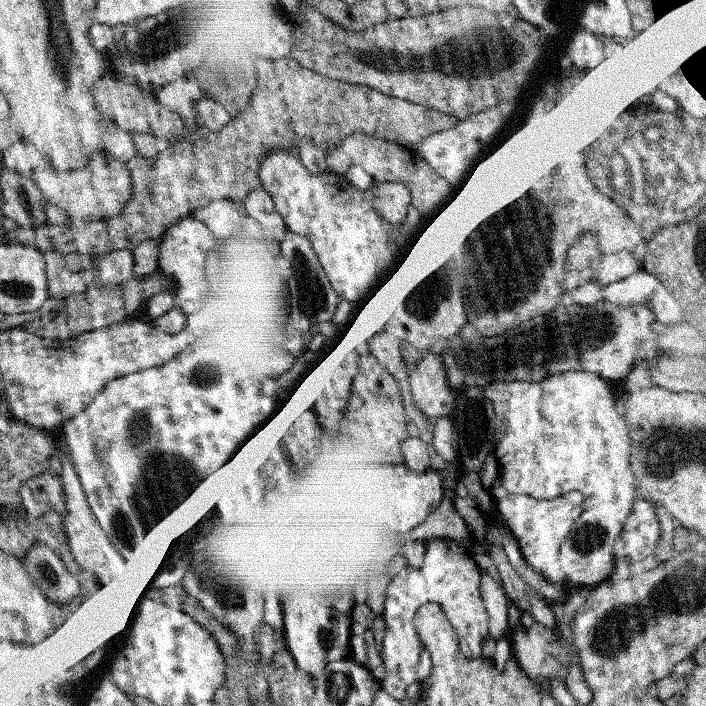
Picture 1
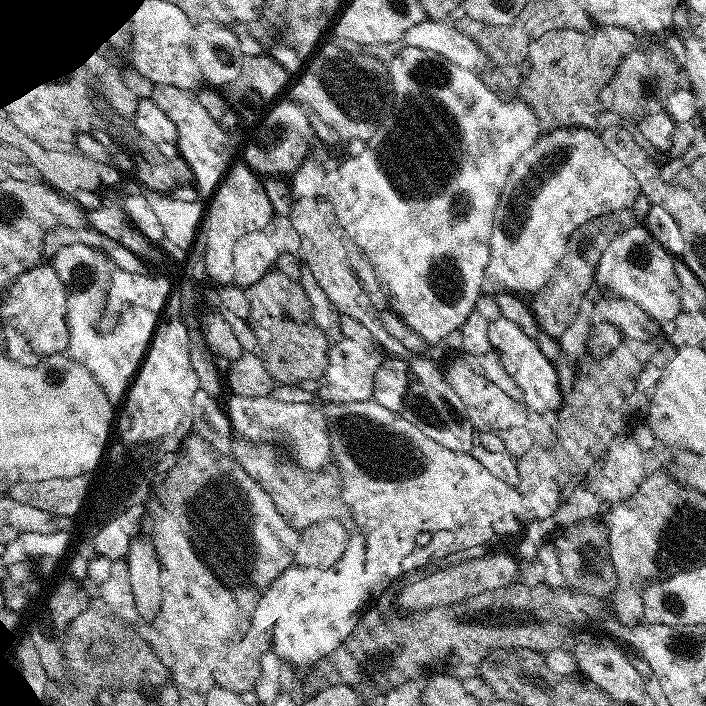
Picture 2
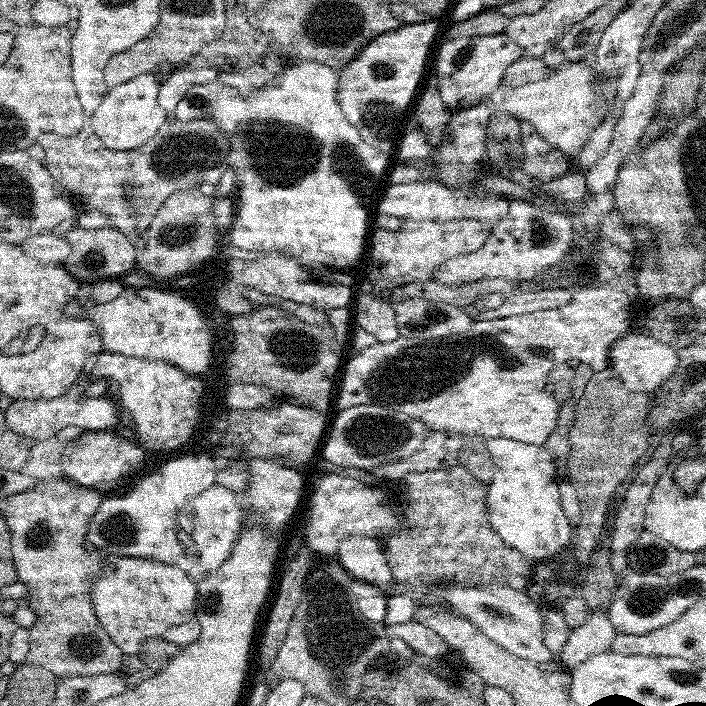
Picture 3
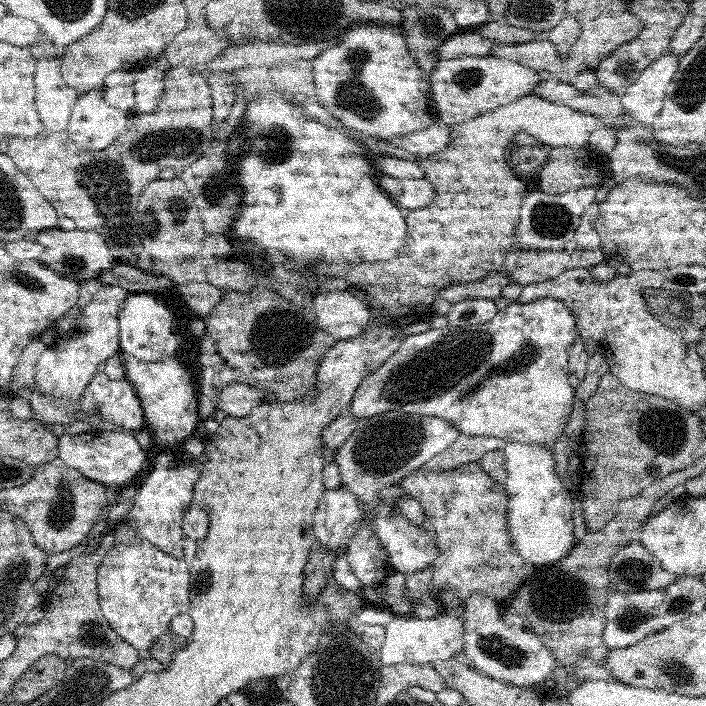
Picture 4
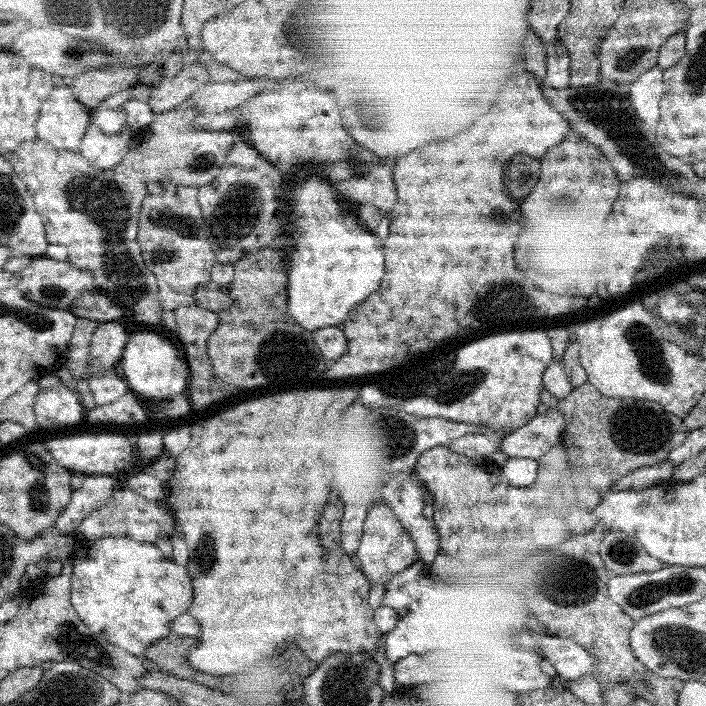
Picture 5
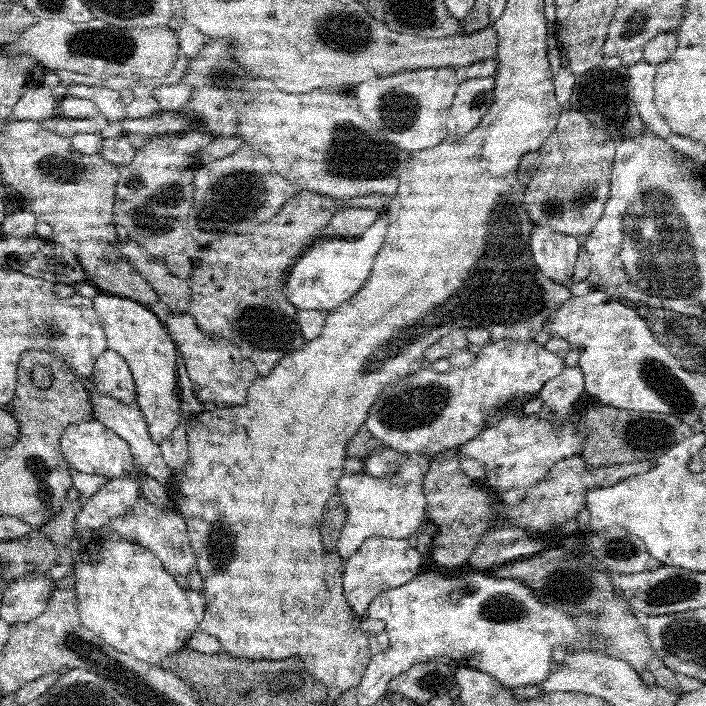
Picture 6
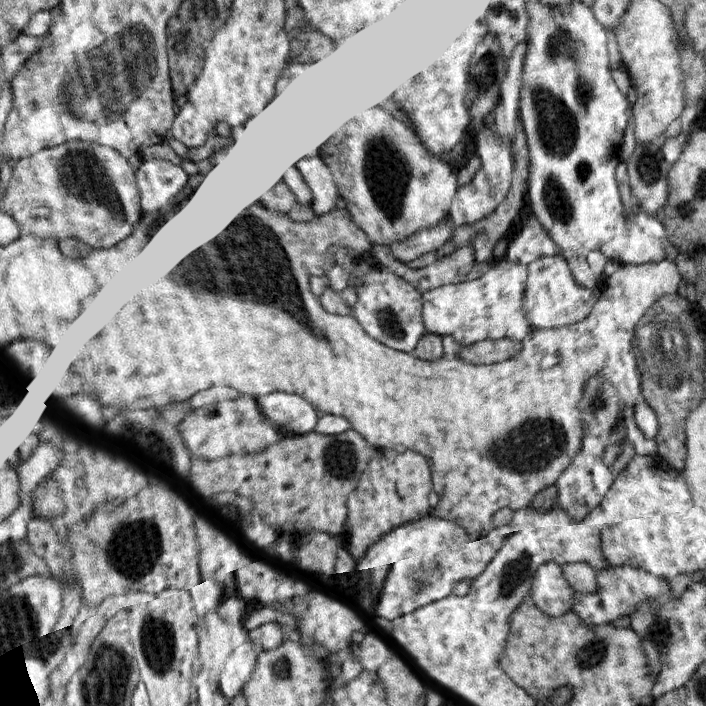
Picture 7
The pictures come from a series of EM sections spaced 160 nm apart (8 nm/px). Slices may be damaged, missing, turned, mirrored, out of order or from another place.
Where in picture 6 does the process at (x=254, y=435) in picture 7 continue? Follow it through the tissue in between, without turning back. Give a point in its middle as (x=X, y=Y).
(x=351, y=222)

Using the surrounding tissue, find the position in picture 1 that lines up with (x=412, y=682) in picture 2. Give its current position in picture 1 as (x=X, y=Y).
(x=443, y=20)

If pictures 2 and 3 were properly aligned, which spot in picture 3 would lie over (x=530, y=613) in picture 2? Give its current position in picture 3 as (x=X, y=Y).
(x=673, y=380)

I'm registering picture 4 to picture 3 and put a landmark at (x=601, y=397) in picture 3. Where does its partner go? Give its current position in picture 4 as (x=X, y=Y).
(x=619, y=392)

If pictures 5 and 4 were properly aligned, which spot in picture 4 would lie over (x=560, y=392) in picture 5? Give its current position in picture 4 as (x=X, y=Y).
(x=580, y=395)

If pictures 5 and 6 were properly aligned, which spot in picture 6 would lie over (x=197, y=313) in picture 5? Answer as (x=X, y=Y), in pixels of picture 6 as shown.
(x=176, y=284)

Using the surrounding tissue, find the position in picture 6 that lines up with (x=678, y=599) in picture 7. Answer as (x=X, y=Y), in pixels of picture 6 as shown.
(x=56, y=569)

